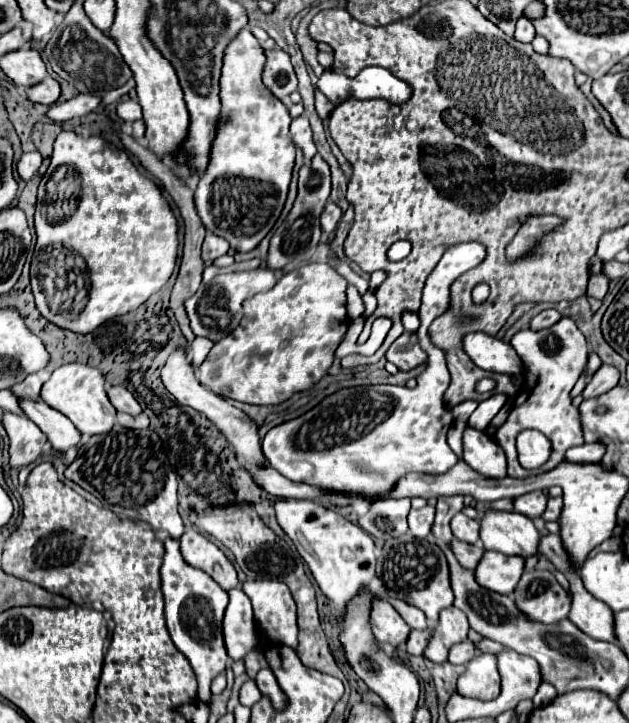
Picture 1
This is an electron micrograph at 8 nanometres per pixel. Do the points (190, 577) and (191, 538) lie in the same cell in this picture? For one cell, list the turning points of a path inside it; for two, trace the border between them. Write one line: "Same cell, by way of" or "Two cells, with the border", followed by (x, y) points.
Two cells, with the border (180, 539), (183, 558), (191, 566), (210, 574), (211, 578), (214, 578), (215, 582), (218, 582), (219, 586), (227, 591)

